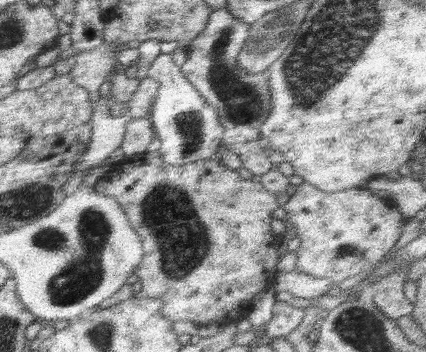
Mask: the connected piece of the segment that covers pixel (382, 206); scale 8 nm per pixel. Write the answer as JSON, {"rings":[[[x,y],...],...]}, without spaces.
{"rings":[[[302,182],[296,186],[295,193],[282,208],[287,213],[286,223],[291,223],[296,227],[296,237],[301,241],[295,251],[298,254],[296,270],[312,275],[312,277],[327,277],[333,286],[339,285],[348,277],[360,275],[362,271],[367,272],[372,265],[376,265],[396,245],[408,219],[397,208],[391,197],[376,197],[365,187],[326,192],[308,182]]]}

